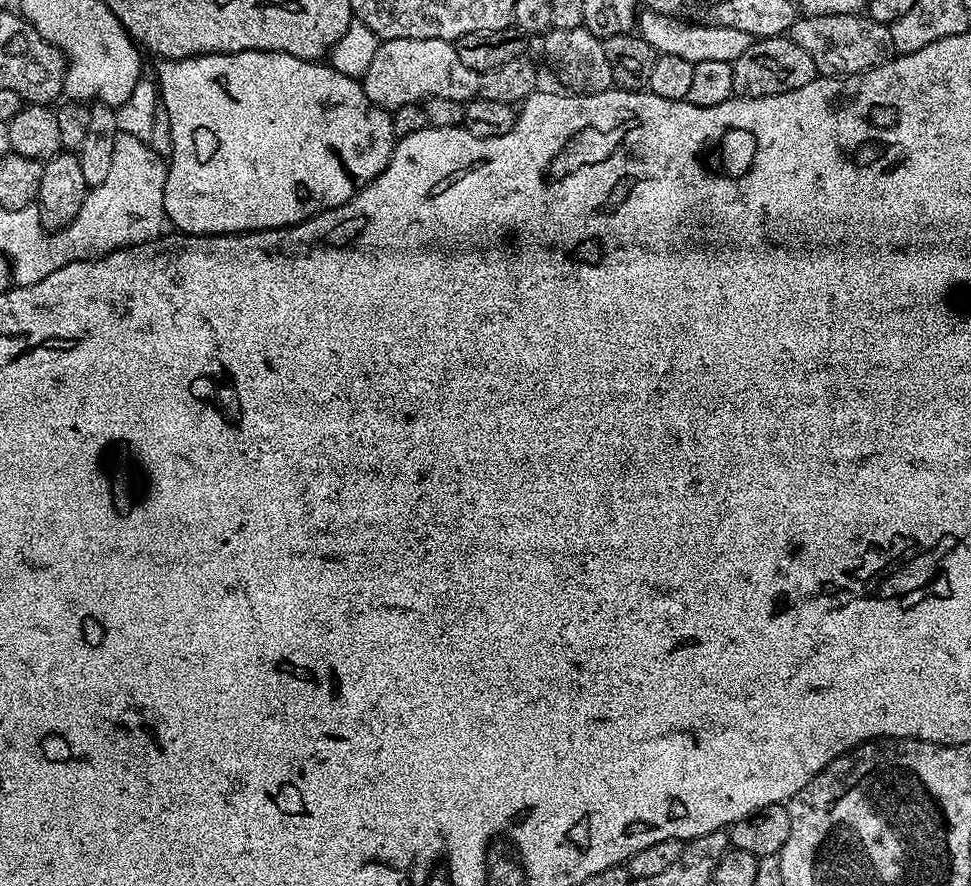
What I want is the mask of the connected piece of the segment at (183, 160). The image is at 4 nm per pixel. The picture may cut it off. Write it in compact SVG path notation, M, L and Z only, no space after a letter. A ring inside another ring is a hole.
M215 52L185 60L161 59L156 68L162 112L168 116L172 151L167 161L168 177L164 205L169 225L177 233L194 236L226 236L238 232L261 232L267 228L291 228L320 212L337 208L351 200L360 189L386 170L398 137L392 133L392 117L385 109L366 98L364 85L357 77L347 76L331 63L294 58L285 52Z

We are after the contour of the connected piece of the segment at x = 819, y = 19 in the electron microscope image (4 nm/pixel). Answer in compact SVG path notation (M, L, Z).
M867 14L801 15L794 22L790 39L814 58L820 76L853 76L882 66L897 55L889 25L874 22Z

